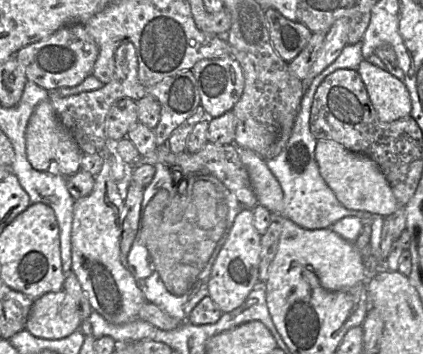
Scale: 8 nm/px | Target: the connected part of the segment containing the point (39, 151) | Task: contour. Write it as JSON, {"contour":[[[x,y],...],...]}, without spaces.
{"contour":[[[41,101],[33,110],[27,124],[26,154],[31,166],[38,171],[55,171],[69,177],[81,168],[83,153],[70,131],[59,121],[51,101]]]}

